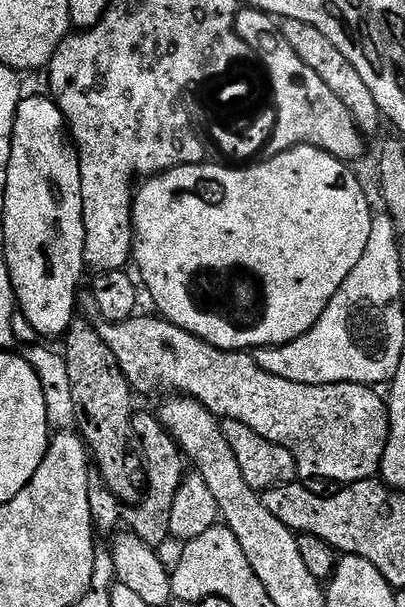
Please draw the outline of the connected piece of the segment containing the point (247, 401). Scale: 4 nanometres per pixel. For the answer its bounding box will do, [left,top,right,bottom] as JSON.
[98,317,388,485]

